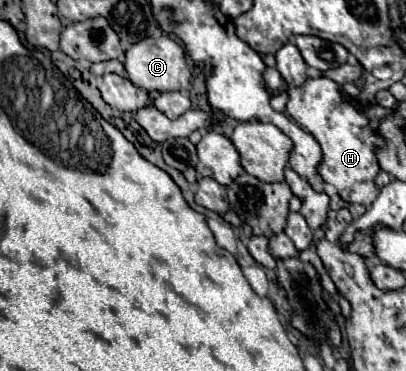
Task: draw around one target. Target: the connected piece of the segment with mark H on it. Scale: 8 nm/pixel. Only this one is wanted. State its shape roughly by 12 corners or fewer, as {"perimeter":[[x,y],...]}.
{"perimeter":[[307,79],[287,113],[321,145],[317,167],[343,201],[377,197],[381,105]]}

